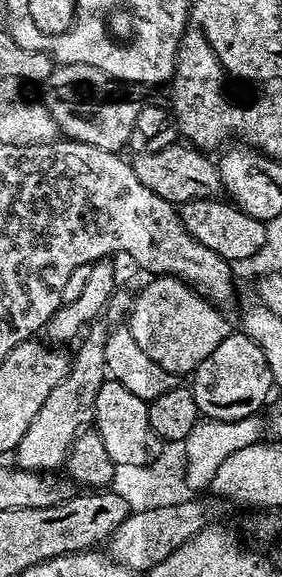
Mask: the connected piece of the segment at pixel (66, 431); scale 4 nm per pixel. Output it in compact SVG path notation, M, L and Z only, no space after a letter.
M102 320L90 323L84 337L77 343L78 351L73 351L69 376L60 380L60 384L56 384L52 392L48 392L48 400L44 400L40 412L32 416L32 424L28 424L28 432L24 432L16 451L17 465L21 469L57 471L65 463L66 453L74 443L75 436L93 423L96 392L100 392L102 383L108 378L104 364L107 329L107 323L102 323Z

